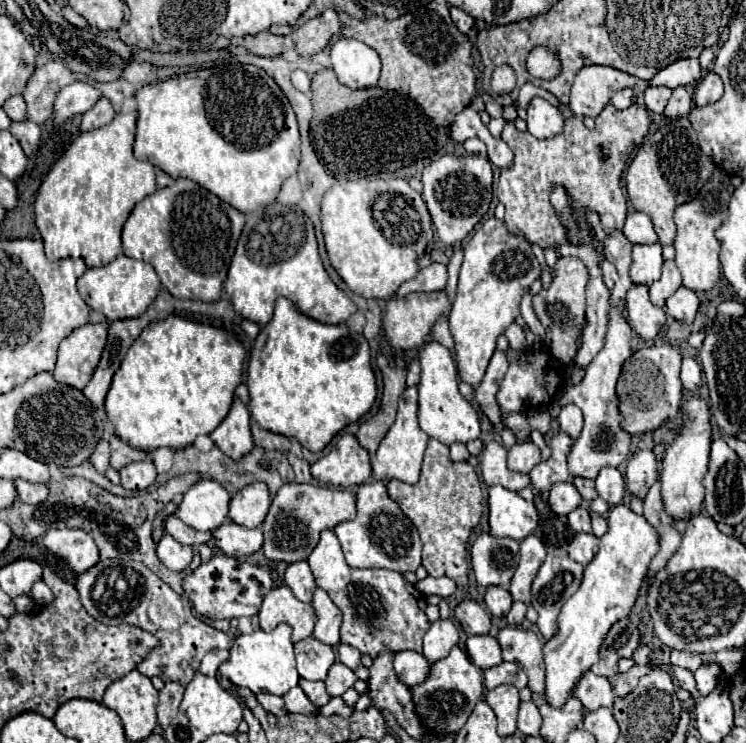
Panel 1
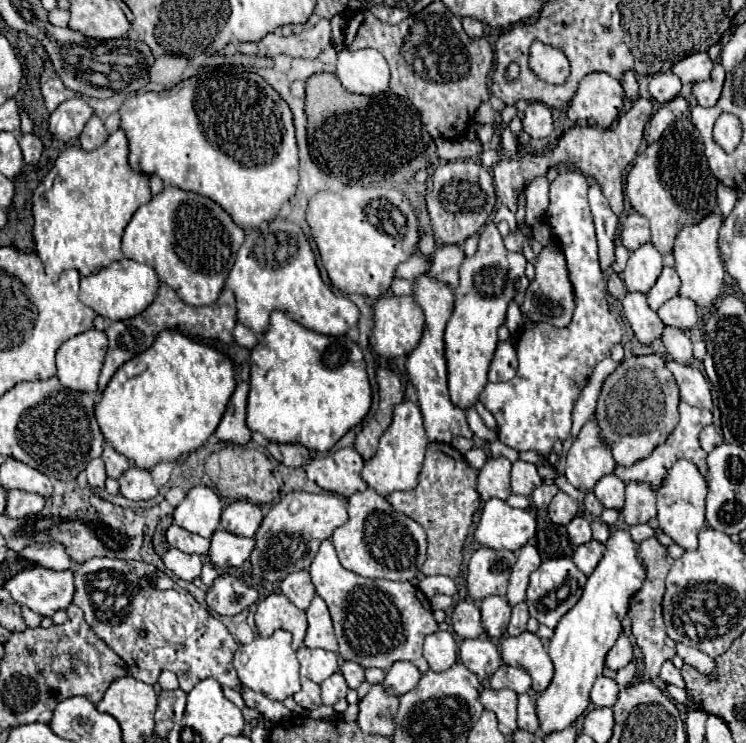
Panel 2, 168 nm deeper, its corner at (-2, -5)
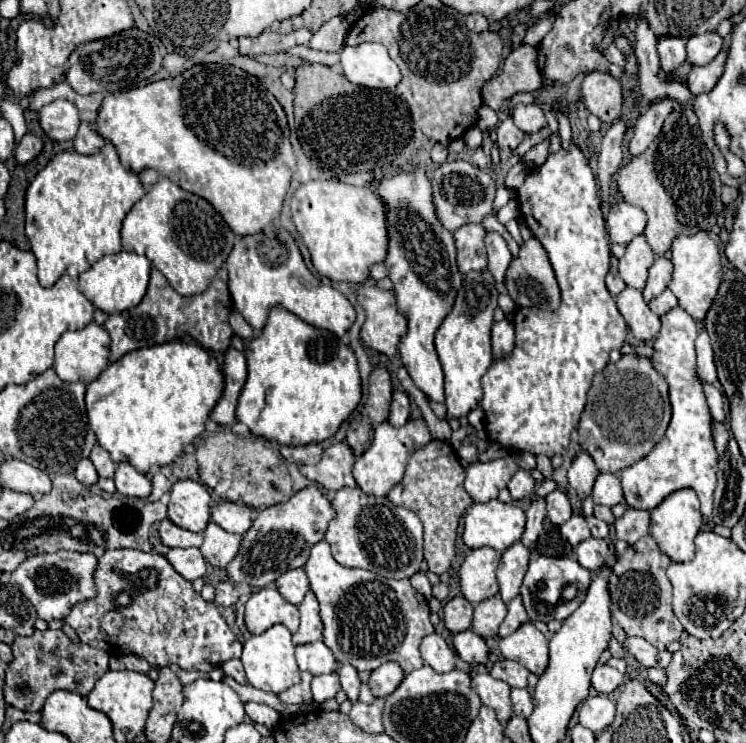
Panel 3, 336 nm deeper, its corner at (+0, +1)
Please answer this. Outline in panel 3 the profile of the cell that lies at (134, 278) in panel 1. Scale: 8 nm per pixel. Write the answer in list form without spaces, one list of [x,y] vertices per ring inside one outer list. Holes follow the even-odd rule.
[[[121,250],[119,254],[103,256],[87,272],[83,272],[79,276],[79,290],[95,308],[107,314],[119,314],[123,310],[135,308],[141,302],[149,286],[149,272],[151,262],[145,256]]]

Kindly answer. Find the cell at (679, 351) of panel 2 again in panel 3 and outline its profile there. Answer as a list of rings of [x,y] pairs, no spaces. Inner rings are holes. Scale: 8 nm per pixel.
[[[675,308],[661,316],[661,330],[655,340],[655,356],[651,362],[669,382],[673,418],[663,440],[645,458],[621,470],[621,482],[625,502],[633,508],[645,510],[653,510],[665,496],[669,496],[669,492],[675,492],[677,488],[693,488],[701,500],[703,520],[709,522],[717,482],[717,452],[711,438],[711,414],[695,372],[695,338],[697,324],[683,308]]]

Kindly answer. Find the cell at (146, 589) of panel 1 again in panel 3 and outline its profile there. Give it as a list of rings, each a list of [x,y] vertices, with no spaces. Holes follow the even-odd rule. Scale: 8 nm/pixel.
[[[125,548],[107,550],[97,560],[93,582],[95,582],[97,594],[89,600],[75,604],[69,616],[65,618],[65,622],[77,632],[81,642],[103,648],[109,654],[119,654],[121,650],[123,654],[141,656],[149,662],[151,668],[163,668],[169,664],[177,664],[181,670],[211,672],[213,668],[219,668],[227,660],[241,656],[241,642],[237,640],[237,636],[231,632],[231,628],[219,614],[219,608],[213,602],[205,602],[201,594],[193,590],[191,582],[185,580],[179,572],[175,572],[175,568],[167,562],[165,556],[147,554],[141,550],[125,550]],[[111,610],[117,610],[125,620],[123,630],[117,636],[107,636],[101,630],[101,618]]]

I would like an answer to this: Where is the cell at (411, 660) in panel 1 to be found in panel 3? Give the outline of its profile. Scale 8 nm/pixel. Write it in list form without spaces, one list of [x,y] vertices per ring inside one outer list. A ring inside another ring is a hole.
[[[389,662],[389,664],[381,664],[381,668],[371,672],[369,678],[369,688],[373,692],[373,696],[389,696],[391,692],[395,692],[395,688],[403,682],[405,672],[397,662]]]

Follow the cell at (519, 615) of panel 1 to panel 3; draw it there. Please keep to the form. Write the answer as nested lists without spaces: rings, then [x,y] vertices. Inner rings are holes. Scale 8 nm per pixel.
[[[517,596],[517,598],[513,598],[511,602],[509,602],[509,612],[507,612],[507,616],[505,616],[505,620],[503,620],[503,624],[501,624],[501,628],[499,628],[499,636],[509,636],[509,634],[513,634],[521,624],[525,624],[529,620],[529,616],[527,616],[527,612],[525,612],[525,608],[523,608],[523,604],[521,604],[521,598]]]

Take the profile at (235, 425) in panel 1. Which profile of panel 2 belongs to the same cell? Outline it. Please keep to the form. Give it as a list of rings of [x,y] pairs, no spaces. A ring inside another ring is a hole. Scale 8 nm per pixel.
[[[239,382],[229,404],[227,410],[215,430],[217,440],[223,442],[235,442],[235,444],[247,444],[251,440],[251,432],[245,424],[245,408],[247,408],[247,394],[249,394],[249,384],[247,382]]]

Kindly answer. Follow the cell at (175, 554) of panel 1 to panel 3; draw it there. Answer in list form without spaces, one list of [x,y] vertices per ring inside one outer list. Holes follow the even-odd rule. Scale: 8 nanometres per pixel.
[[[171,548],[167,552],[167,560],[189,582],[207,576],[207,564],[199,548]]]

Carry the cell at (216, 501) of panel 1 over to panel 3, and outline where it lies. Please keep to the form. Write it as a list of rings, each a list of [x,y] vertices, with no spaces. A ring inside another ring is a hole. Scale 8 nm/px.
[[[195,480],[177,482],[171,488],[169,518],[173,524],[185,530],[203,532],[211,520],[209,490],[201,482],[195,482]]]

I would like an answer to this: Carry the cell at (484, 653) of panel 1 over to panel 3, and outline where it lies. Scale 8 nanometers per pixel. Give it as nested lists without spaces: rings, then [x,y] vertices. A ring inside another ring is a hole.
[[[465,630],[453,636],[453,648],[457,650],[459,658],[467,664],[485,664],[489,658],[489,648],[485,640],[475,634],[473,630]]]

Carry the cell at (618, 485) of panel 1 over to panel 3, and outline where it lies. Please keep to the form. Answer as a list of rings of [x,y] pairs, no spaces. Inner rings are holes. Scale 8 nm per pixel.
[[[603,472],[597,476],[595,486],[593,486],[593,500],[595,504],[603,504],[603,506],[615,506],[615,504],[623,504],[623,490],[621,490],[621,480],[617,474],[611,472]]]

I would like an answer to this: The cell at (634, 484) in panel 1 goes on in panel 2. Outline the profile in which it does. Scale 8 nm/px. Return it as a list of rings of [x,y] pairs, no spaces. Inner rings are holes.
[[[637,482],[627,484],[627,500],[621,514],[627,526],[647,524],[651,518],[657,516],[655,490],[651,490],[647,484],[637,484]]]

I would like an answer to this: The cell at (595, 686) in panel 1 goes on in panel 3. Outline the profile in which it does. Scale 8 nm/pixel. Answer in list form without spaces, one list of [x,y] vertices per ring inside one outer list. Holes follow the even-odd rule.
[[[599,664],[599,666],[593,670],[591,686],[593,686],[599,694],[611,694],[623,680],[625,680],[625,676],[623,676],[619,670],[615,670],[615,668],[611,668],[611,666],[601,666],[601,664]]]

